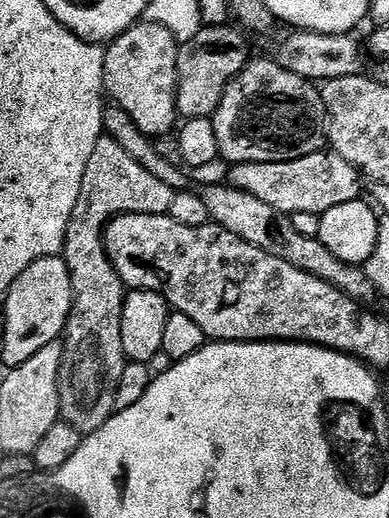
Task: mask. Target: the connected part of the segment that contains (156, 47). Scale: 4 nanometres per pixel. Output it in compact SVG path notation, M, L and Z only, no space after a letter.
M138 22L128 32L110 41L104 58L104 86L118 107L133 113L135 123L145 135L152 138L167 136L176 131L177 109L175 93L179 82L177 58L180 45L166 26Z

